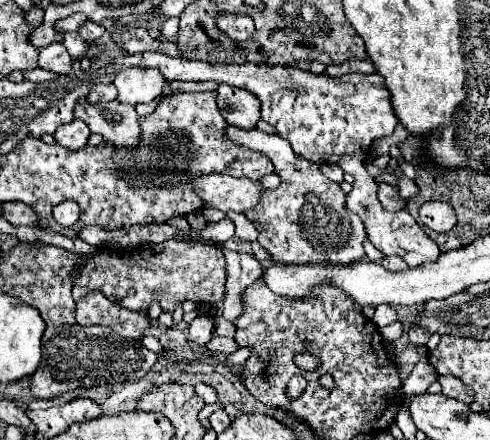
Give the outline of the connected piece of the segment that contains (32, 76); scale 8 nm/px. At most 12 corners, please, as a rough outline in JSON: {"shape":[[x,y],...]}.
{"shape":[[42,68],[24,72],[28,82],[48,82],[54,76]]}

